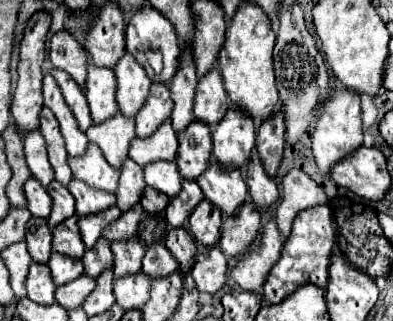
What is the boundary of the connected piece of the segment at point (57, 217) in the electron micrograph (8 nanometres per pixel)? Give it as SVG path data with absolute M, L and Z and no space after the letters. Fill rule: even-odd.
M53 180L53 184L49 184L49 194L53 198L53 210L49 214L49 228L57 228L57 224L65 222L69 216L75 214L75 200L73 196L67 192L67 188L63 184L59 184L57 180Z

